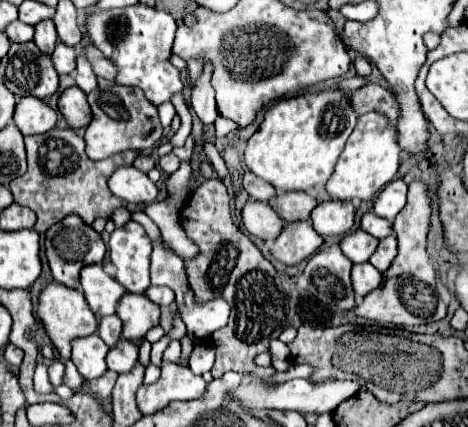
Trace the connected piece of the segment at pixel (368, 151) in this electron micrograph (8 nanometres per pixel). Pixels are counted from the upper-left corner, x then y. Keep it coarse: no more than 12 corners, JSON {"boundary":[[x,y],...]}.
{"boundary":[[358,117],[326,189],[372,199],[400,167],[396,127]]}

